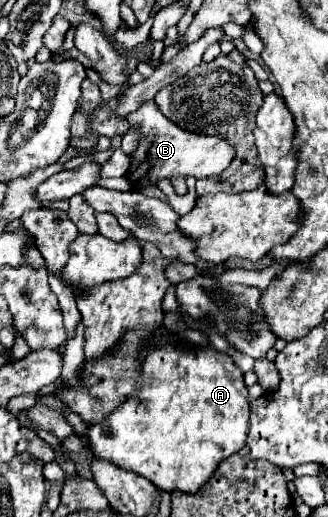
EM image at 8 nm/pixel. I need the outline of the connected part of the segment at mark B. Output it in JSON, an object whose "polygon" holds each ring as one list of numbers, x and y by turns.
{"polygon":[[153,100,143,102,131,116,127,116,127,122,133,130,137,130,139,144,137,150,131,154,131,168,125,174,127,182,133,188,157,188,157,182,161,178,205,178,205,176,219,176,233,160,235,150,225,142,217,140,215,136,197,136,191,132,181,130,171,120,167,120,157,104]]}

